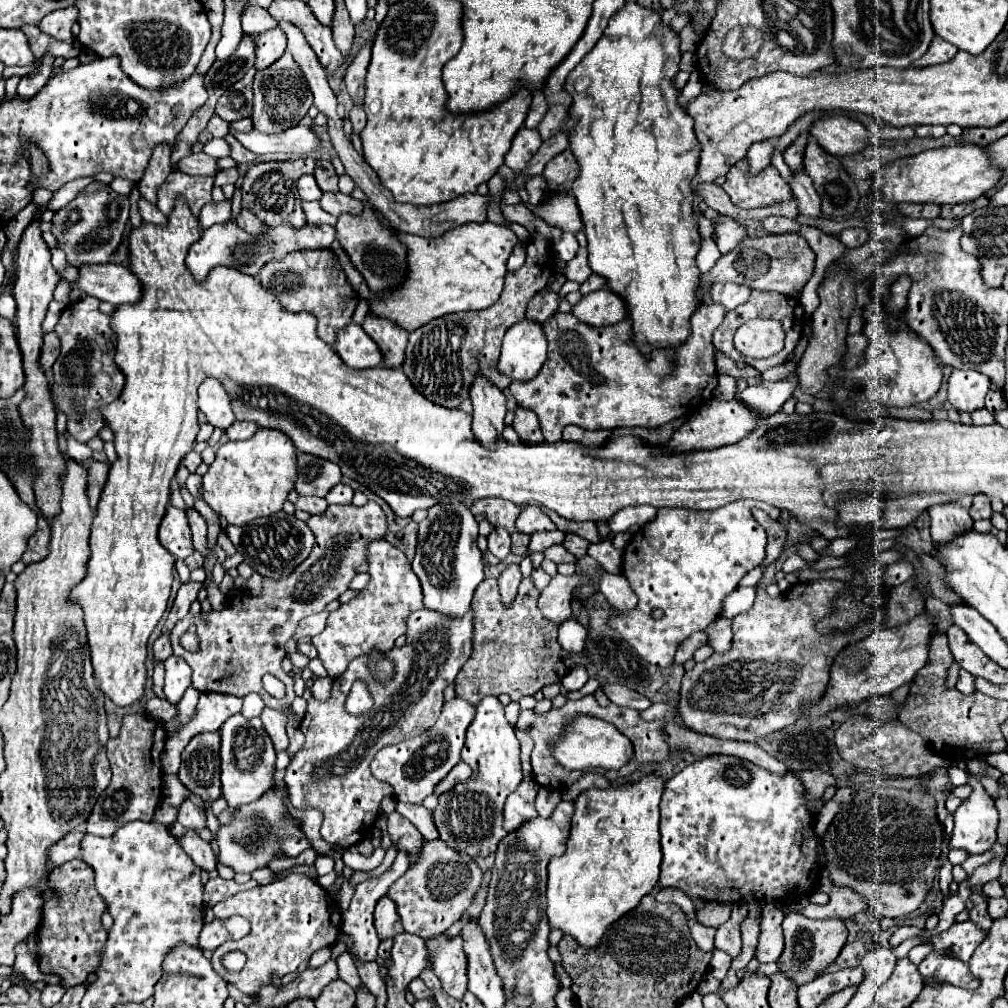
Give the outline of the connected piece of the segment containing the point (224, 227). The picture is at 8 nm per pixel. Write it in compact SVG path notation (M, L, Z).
M233 220L225 224L215 224L203 232L203 236L189 248L187 254L187 268L193 272L197 280L203 280L211 268L215 266L229 266L235 268L243 274L255 276L265 262L271 260L281 260L285 254L295 252L295 250L317 250L317 248L329 248L331 242L335 240L335 228L333 226L311 226L305 224L303 228L295 228L289 224L279 224L279 226L267 226L265 234L261 238L253 238L245 230L241 230Z

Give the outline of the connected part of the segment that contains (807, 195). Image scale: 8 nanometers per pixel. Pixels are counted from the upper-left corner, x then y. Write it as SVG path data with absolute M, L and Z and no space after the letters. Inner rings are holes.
M793 172L791 180L787 182L793 190L797 206L805 216L819 216L821 214L821 198L817 196L811 178L805 172Z

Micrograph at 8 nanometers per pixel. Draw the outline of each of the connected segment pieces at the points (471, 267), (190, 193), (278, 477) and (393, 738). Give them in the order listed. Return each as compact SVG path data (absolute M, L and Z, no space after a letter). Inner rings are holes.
M375 210L375 214L381 220L381 224L387 226L405 244L405 248L407 248L407 278L405 278L405 282L401 282L403 286L397 286L397 290L389 290L389 294L379 294L379 296L371 298L369 312L373 316L387 318L387 320L399 324L403 330L413 332L419 326L423 326L425 322L431 322L433 318L439 318L439 316L445 316L451 312L461 312L461 310L485 310L499 300L501 290L503 290L505 264L507 264L507 258L509 258L513 246L517 244L517 236L507 226L497 226L491 222L467 224L467 226L459 226L459 228L445 232L441 238L419 238L415 234L403 234L403 232L393 230L391 224L383 218L383 214L379 214L377 210Z
M171 172L169 178L157 190L157 208L167 216L173 210L177 196L183 196L195 216L211 200L213 178L211 176L189 176L183 172Z
M259 428L243 442L225 442L203 476L203 500L227 522L241 526L281 510L297 480L297 450L285 434Z
M417 610L407 618L405 638L403 648L393 648L385 654L385 658L397 666L385 686L371 682L369 658L357 656L347 670L333 680L329 700L307 702L307 712L299 726L305 742L287 766L285 786L295 808L317 808L325 814L319 834L329 844L349 848L367 838L373 830L379 818L379 804L385 796L393 796L393 788L373 778L369 764L377 750L413 738L433 726L443 706L443 688L455 680L473 652L473 610L469 610L465 618L445 618L445 614L433 610ZM355 680L365 680L375 700L373 708L359 716L345 710L345 698Z

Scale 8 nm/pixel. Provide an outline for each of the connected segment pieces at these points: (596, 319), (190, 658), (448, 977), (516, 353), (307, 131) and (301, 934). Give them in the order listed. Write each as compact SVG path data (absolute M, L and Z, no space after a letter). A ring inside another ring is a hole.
M607 288L585 294L573 306L573 316L579 322L585 322L589 326L611 326L621 322L625 314L627 314L627 308L623 300L617 294L609 292Z
M367 502L361 508L357 508L353 504L351 506L327 506L327 510L323 514L311 516L305 524L315 534L315 544L313 544L313 550L307 556L307 560L303 564L299 564L297 570L293 570L293 574L289 574L285 578L279 578L279 580L263 578L263 588L261 588L259 596L249 594L249 590L237 590L235 594L231 594L231 596L225 598L223 610L219 610L219 612L211 610L209 616L207 616L207 620L203 620L201 614L199 616L187 614L171 630L171 648L173 648L173 654L179 656L179 658L183 658L191 666L191 670L193 670L193 684L191 686L197 688L199 692L233 694L233 696L239 696L239 698L247 696L249 692L257 692L265 700L265 704L269 708L279 708L279 710L285 704L291 704L293 702L293 698L295 698L293 680L281 668L281 660L287 656L287 652L283 650L285 642L295 634L297 624L303 618L307 618L313 612L325 610L325 606L329 602L337 600L347 590L347 584L355 576L355 568L365 562L365 546L371 540L375 540L375 538L383 538L383 534L387 532L385 514L383 514L383 510L375 502ZM189 624L195 624L197 626L197 634L201 638L201 652L195 652L195 654L193 652L187 652L187 650L183 650L179 646L179 638L181 638L181 634L185 634L185 628L189 628ZM263 674L273 674L273 676L277 676L285 684L285 688L287 688L285 698L277 700L277 698L269 696L263 690L263 684L261 684L261 676Z
M445 934L427 940L429 946L429 960L433 972L439 976L443 990L461 1000L467 990L467 956L463 952L461 936L447 940Z
M525 318L507 330L497 370L513 382L525 382L539 374L545 358L547 342L541 324Z
M297 124L279 134L263 134L259 130L235 132L231 128L229 134L235 136L241 146L247 146L247 150L253 154L287 154L293 158L303 158L321 150L319 136L307 124Z
M289 874L287 878L277 880L273 884L259 886L259 888L253 888L253 890L237 892L231 898L225 898L219 904L215 904L213 912L215 912L217 918L229 918L229 916L239 914L239 916L245 916L251 922L249 936L245 936L243 940L237 940L237 942L225 942L223 946L219 946L213 952L213 960L211 960L213 968L217 970L217 974L223 980L227 980L229 984L237 986L251 1000L255 1000L259 996L259 988L265 982L271 982L271 976L283 978L285 974L295 972L301 962L309 960L315 950L319 950L323 946L333 946L337 936L339 936L339 930L341 930L341 914L339 914L337 904L329 898L325 888L321 888L317 882L313 882L311 878L307 878L303 874ZM231 950L239 950L239 952L243 952L247 956L247 962L245 962L245 966L239 972L227 972L227 968L223 966L223 956L227 952L231 952Z

